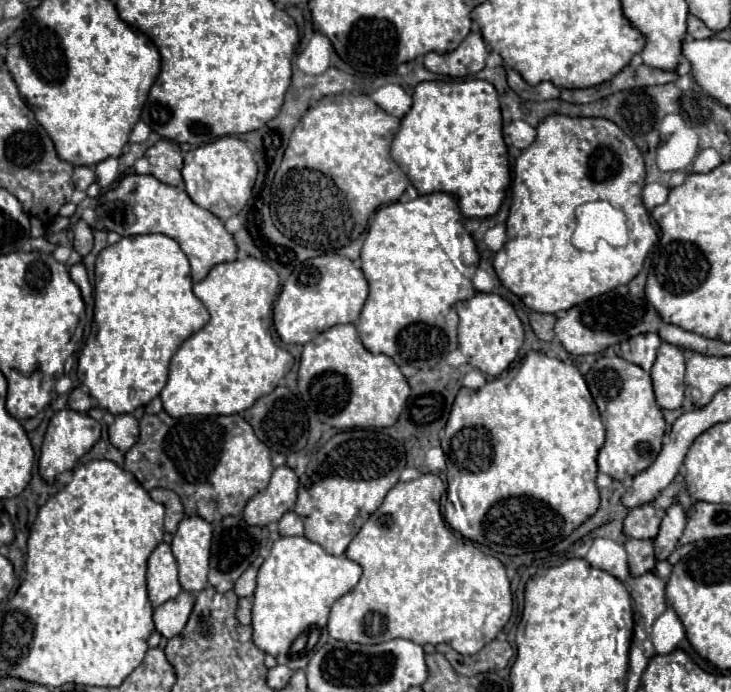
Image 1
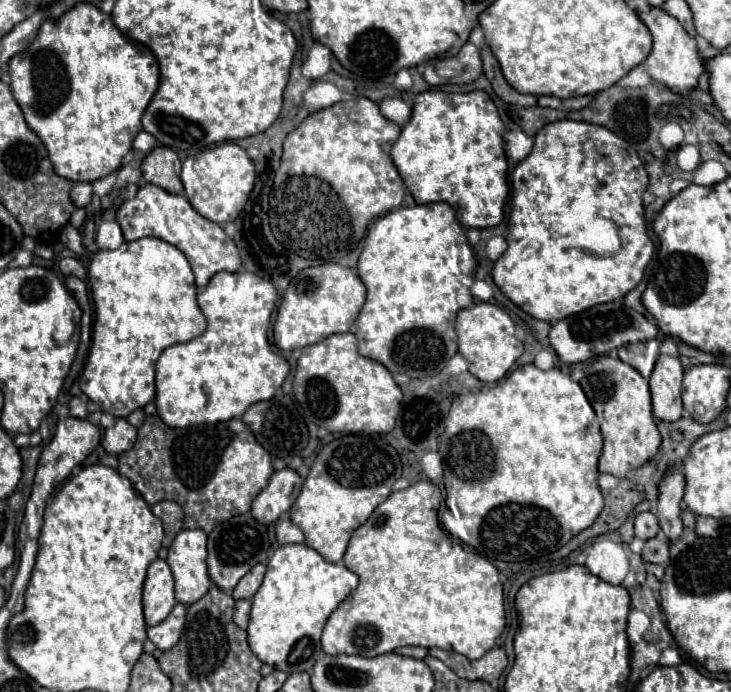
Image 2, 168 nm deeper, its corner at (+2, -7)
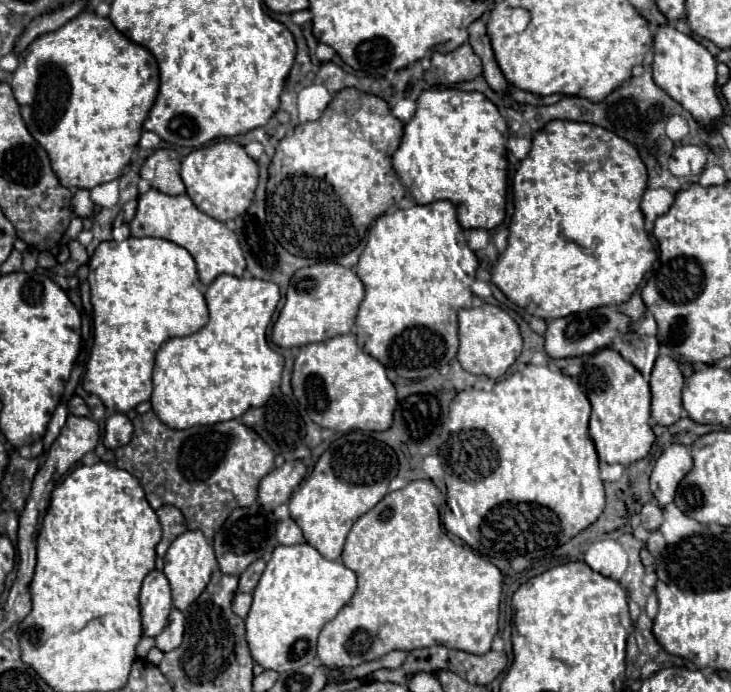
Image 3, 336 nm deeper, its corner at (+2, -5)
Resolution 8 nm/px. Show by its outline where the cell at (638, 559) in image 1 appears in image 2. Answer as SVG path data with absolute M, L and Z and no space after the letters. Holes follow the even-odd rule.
M651 538L645 542L643 554L641 554L643 562L649 564L667 564L669 562L669 544L667 540L659 540L659 538Z

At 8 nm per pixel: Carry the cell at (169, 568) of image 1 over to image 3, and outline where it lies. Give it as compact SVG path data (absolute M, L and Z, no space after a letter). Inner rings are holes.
M153 570L145 576L141 594L141 622L143 622L143 634L155 638L163 632L169 612L173 608L171 604L171 588L163 572Z

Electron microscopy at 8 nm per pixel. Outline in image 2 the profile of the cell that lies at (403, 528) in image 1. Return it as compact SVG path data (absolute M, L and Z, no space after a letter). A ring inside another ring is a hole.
M419 480L415 484L411 484L409 488L405 490L399 490L399 492L393 492L383 504L379 504L375 508L375 512L369 516L369 520L359 526L351 540L349 540L349 546L347 546L347 552L343 556L343 562L345 566L355 572L359 576L359 586L339 604L339 608L329 616L325 628L323 628L323 636L321 636L321 646L327 654L357 654L357 656L379 656L379 654L385 654L385 652L393 652L397 648L403 648L403 646L423 646L423 648L443 648L443 650L453 650L457 654L463 654L467 658L481 658L487 650L491 650L495 646L495 640L501 636L503 628L505 628L505 602L503 602L503 586L501 586L501 580L499 580L499 572L497 568L487 560L481 554L475 554L474 551L467 551L453 538L449 536L441 526L439 526L439 520L437 520L437 510L443 501L443 495L441 490L431 484L429 480Z

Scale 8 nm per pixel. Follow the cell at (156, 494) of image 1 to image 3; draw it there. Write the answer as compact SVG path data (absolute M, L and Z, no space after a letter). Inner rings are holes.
M161 506L157 510L157 516L159 516L161 526L163 526L163 538L161 538L159 546L157 546L157 556L163 558L165 552L167 552L167 548L171 546L171 542L179 534L183 534L187 530L187 524L185 524L185 518L183 518L181 510L175 508L175 506Z

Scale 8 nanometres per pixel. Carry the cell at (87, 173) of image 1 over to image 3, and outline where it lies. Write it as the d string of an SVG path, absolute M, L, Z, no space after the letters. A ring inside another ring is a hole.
M77 190L73 200L71 200L71 212L79 218L89 218L93 214L95 206L89 198L89 190Z

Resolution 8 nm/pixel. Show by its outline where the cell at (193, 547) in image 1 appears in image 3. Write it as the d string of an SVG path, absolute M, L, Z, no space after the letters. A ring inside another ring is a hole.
M187 530L183 532L167 550L165 554L165 568L163 574L169 580L171 586L171 598L173 598L173 606L177 610L187 610L189 604L193 604L193 600L197 600L197 596L205 590L213 570L217 570L217 558L215 552L211 548L211 544L205 540L205 536L199 530Z

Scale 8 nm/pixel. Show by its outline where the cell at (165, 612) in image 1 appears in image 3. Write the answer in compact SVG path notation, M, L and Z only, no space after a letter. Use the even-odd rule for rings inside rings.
M173 608L171 610L171 616L169 616L169 624L167 628L155 638L155 646L161 650L161 652L171 652L175 650L181 640L183 640L183 630L185 630L185 620L183 620L183 614Z

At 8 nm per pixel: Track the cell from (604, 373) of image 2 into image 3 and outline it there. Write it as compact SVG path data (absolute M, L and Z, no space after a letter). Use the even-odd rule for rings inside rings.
M603 348L587 356L583 372L579 374L579 384L591 402L589 436L599 460L627 466L645 458L655 442L655 434L649 426L649 382L629 362L625 362L619 352Z

